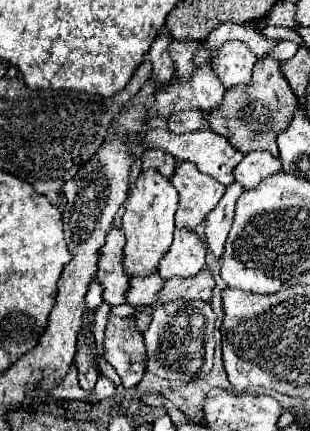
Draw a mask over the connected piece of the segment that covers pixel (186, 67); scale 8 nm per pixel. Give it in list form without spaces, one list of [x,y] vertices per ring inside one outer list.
[[[170,38],[170,56],[174,58],[174,70],[176,70],[178,82],[188,82],[188,78],[192,78],[194,54],[196,54],[198,46],[204,48],[204,42],[194,40],[194,38],[184,38],[184,40]]]

